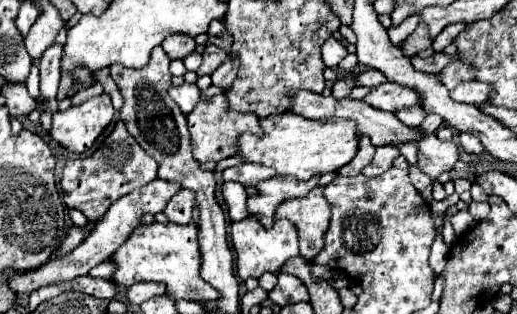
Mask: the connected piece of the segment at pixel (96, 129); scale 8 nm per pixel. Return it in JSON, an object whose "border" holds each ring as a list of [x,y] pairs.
{"border":[[[108,94],[90,98],[78,108],[56,112],[52,118],[52,140],[74,154],[92,148],[102,130],[112,122],[114,108]]]}

